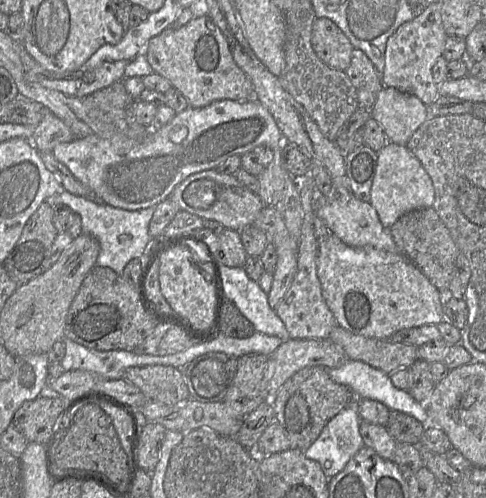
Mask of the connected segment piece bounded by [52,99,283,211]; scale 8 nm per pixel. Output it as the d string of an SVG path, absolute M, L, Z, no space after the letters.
M255 99L219 100L202 108L188 108L176 114L168 124L149 129L143 140L123 134L115 134L110 138L90 135L58 144L52 153L77 180L92 191L95 199L115 208L135 211L155 207L168 199L174 188L189 176L216 169L229 157L251 152L257 146L270 148L274 152L274 161L279 163L283 135L270 112Z

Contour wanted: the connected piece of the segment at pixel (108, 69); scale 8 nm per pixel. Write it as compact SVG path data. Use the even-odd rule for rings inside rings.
M22 45L21 61L24 72L33 72L36 82L47 89L60 91L76 98L87 97L94 92L124 79L124 71L130 60L104 62L93 70L57 73L42 67Z

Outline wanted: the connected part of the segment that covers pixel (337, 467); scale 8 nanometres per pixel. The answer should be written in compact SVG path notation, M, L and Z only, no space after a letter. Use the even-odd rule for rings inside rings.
M349 405L325 425L305 456L318 462L328 478L334 477L364 446L360 422L355 406Z

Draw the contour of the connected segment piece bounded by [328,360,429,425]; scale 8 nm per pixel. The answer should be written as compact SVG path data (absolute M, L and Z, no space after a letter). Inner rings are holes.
M348 360L340 367L328 369L328 373L332 380L349 387L356 399L381 402L390 410L403 412L428 425L425 403L417 402L407 390L395 387L384 371L362 361Z

